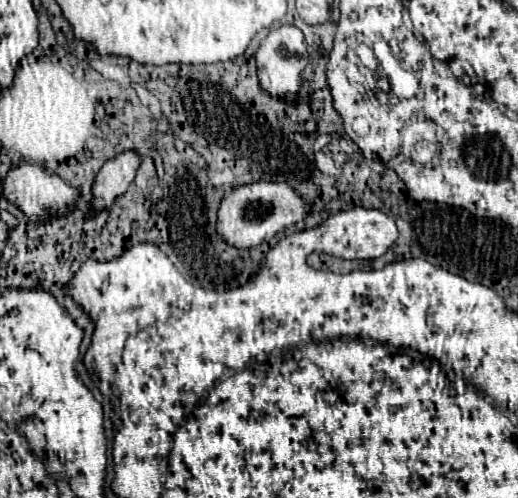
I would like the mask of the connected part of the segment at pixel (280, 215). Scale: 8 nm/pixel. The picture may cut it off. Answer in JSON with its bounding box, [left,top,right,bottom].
[218,181,312,249]

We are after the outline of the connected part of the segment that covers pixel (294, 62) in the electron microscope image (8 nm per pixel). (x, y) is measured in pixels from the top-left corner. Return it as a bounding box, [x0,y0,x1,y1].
[256,25,308,97]

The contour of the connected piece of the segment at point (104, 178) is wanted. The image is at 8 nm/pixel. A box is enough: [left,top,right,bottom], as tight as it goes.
[94,151,140,209]

